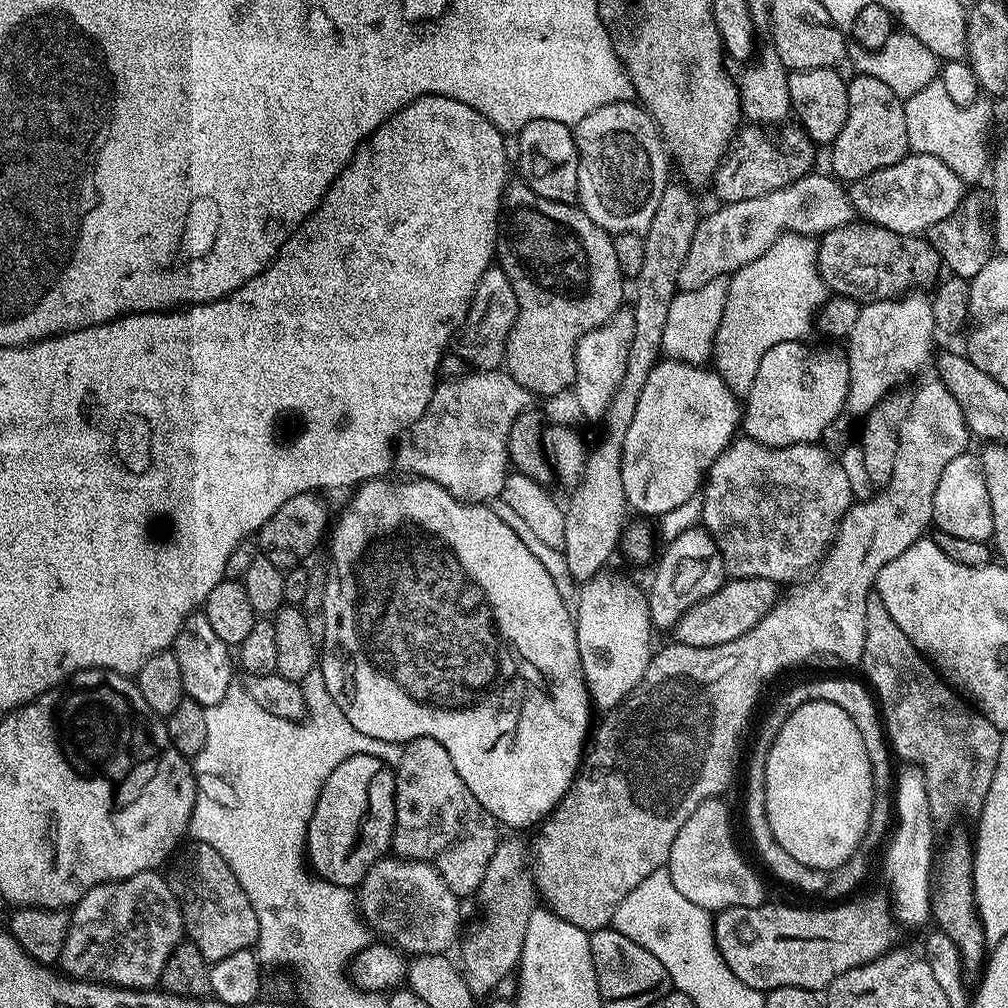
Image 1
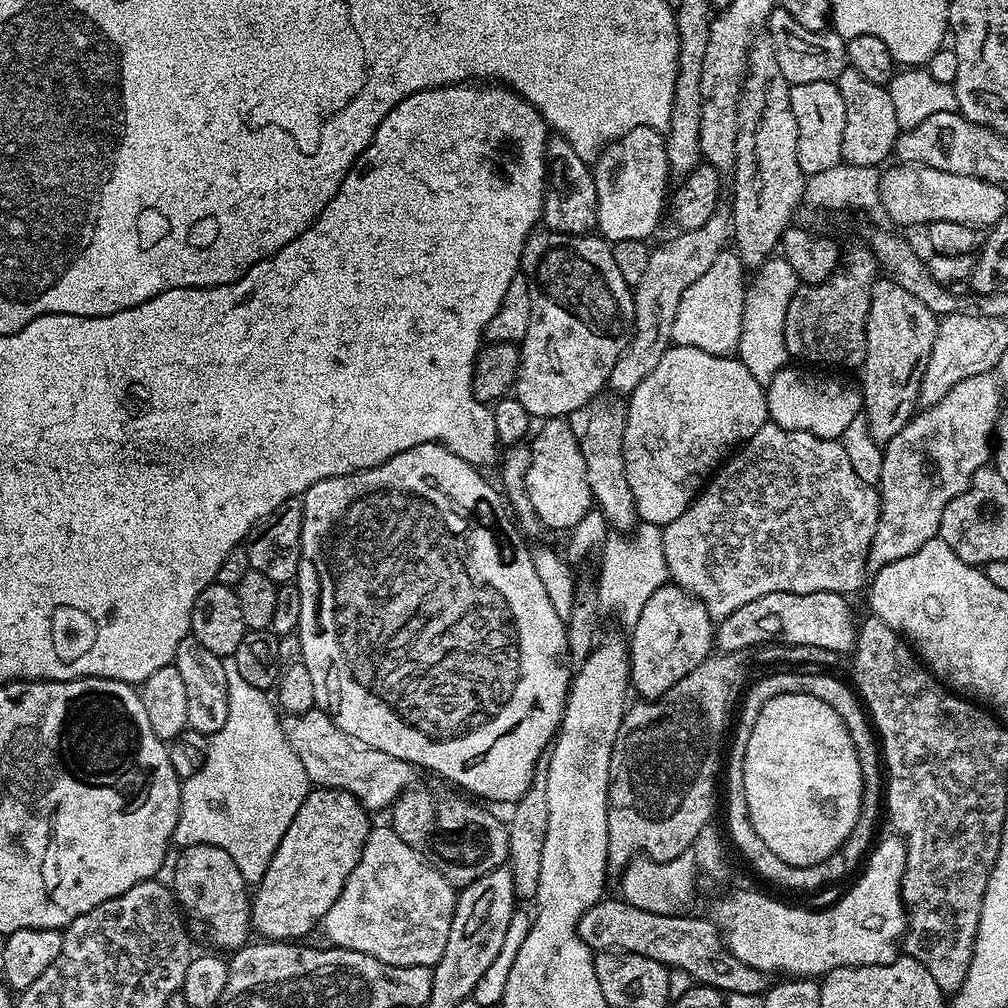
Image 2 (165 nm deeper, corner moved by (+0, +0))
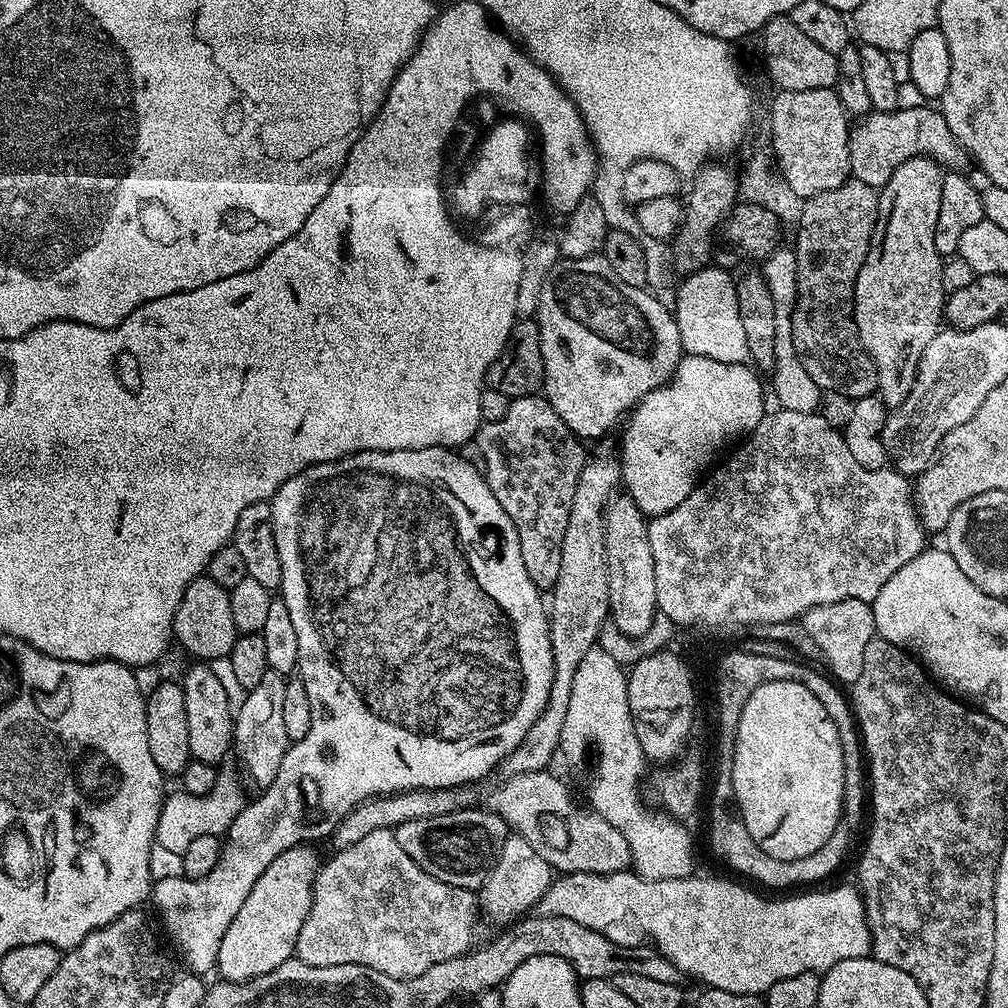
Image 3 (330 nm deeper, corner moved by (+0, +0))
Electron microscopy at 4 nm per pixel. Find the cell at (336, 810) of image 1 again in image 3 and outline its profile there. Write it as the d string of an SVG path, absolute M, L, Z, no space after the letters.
M299 844L274 858L266 870L262 870L262 878L254 882L254 890L246 894L246 902L242 902L242 910L238 910L234 922L226 926L226 934L222 938L222 946L218 946L216 972L221 981L230 984L241 984L244 980L253 980L262 974L270 974L282 962L293 959L298 942L298 934L302 934L302 922L306 922L306 914L310 914L312 905L312 887L316 874L320 871L322 856L315 852L315 847Z

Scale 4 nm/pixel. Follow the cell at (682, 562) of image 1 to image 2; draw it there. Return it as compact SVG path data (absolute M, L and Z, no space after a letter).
M671 582L664 584L642 606L638 622L630 629L632 641L627 641L630 684L637 697L659 700L690 670L709 659L714 652L714 621L712 615L692 593Z

